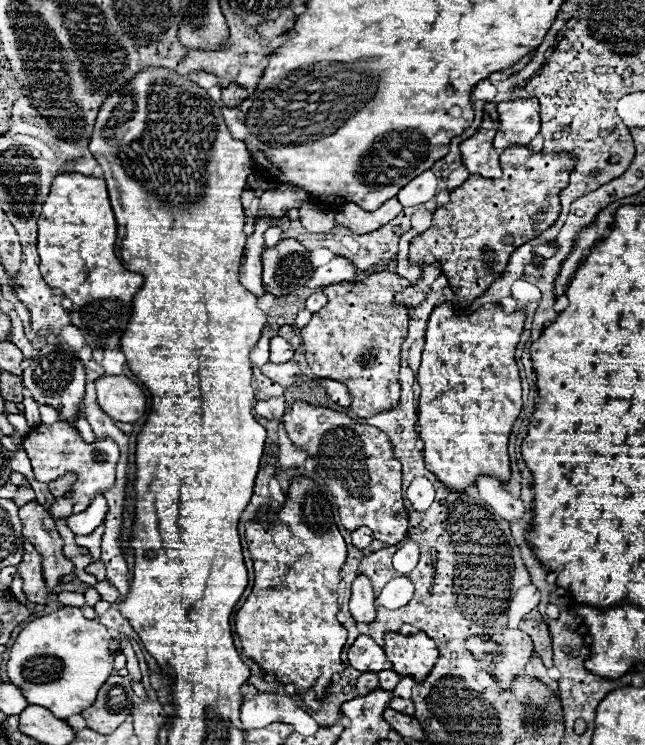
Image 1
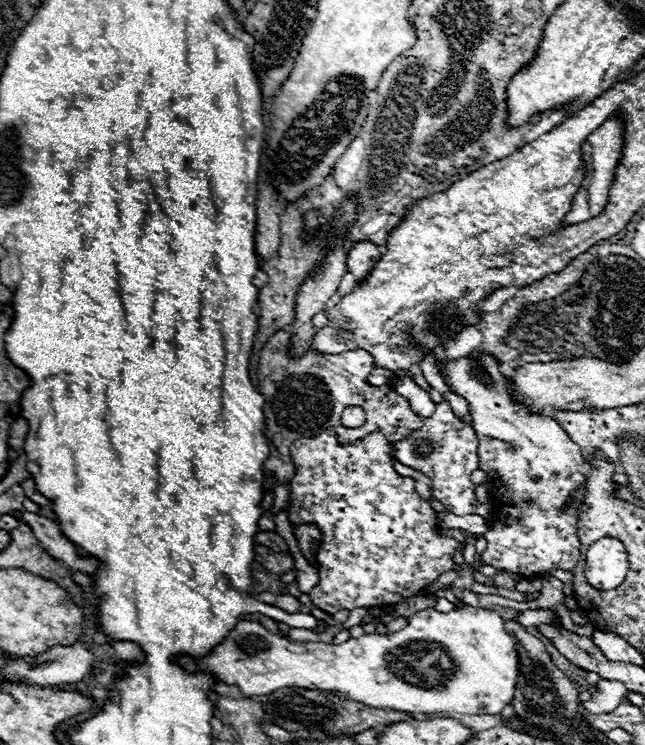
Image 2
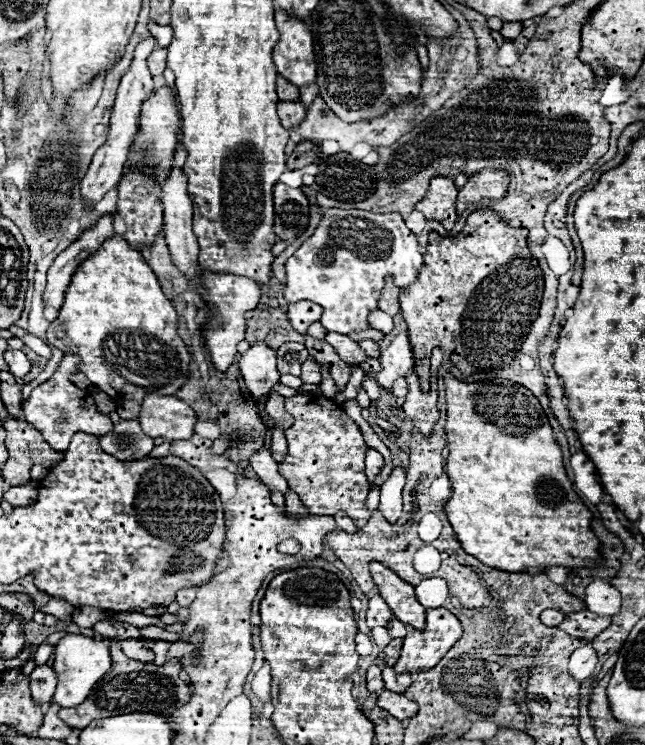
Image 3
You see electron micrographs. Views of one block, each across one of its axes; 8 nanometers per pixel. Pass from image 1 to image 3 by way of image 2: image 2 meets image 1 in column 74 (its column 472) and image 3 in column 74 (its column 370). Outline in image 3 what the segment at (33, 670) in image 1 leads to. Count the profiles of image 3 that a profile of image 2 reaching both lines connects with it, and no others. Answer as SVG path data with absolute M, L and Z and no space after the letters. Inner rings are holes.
M66 634L56 646L56 658L54 658L52 668L58 678L58 686L56 686L56 694L52 702L64 708L78 706L86 700L94 684L102 680L102 676L110 670L110 644L106 640L94 640L82 634Z

